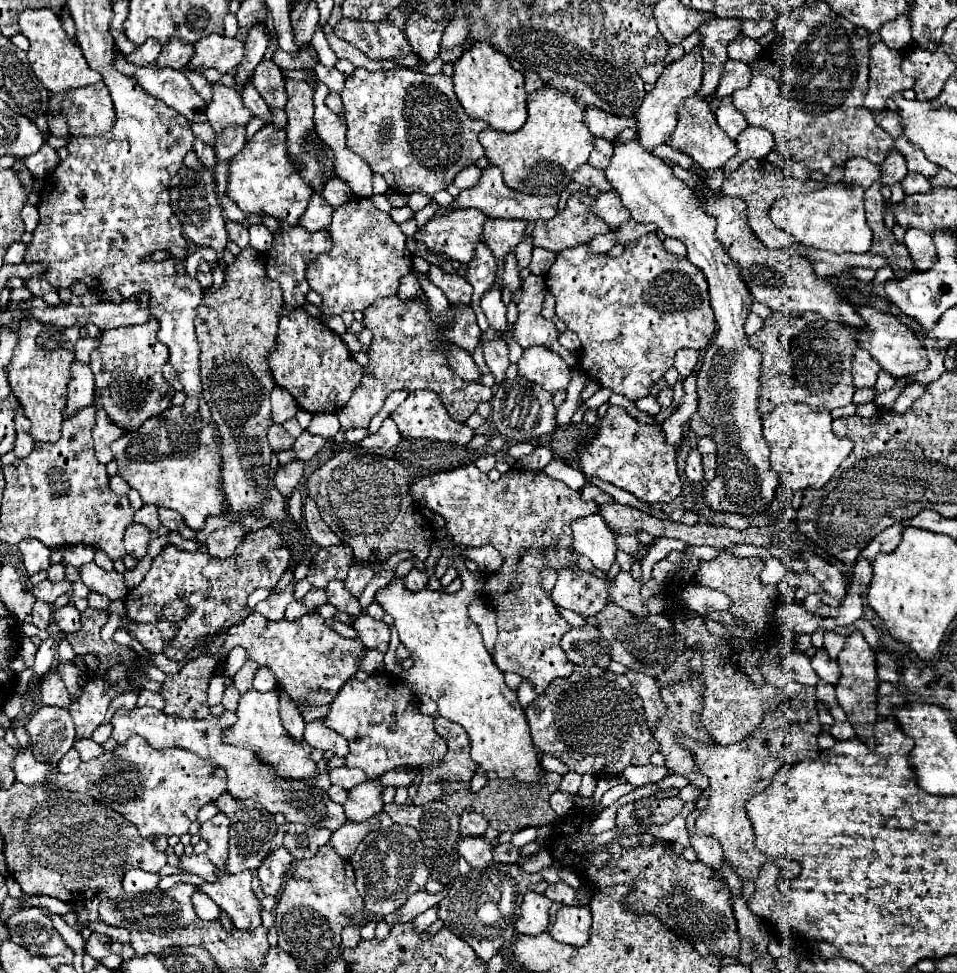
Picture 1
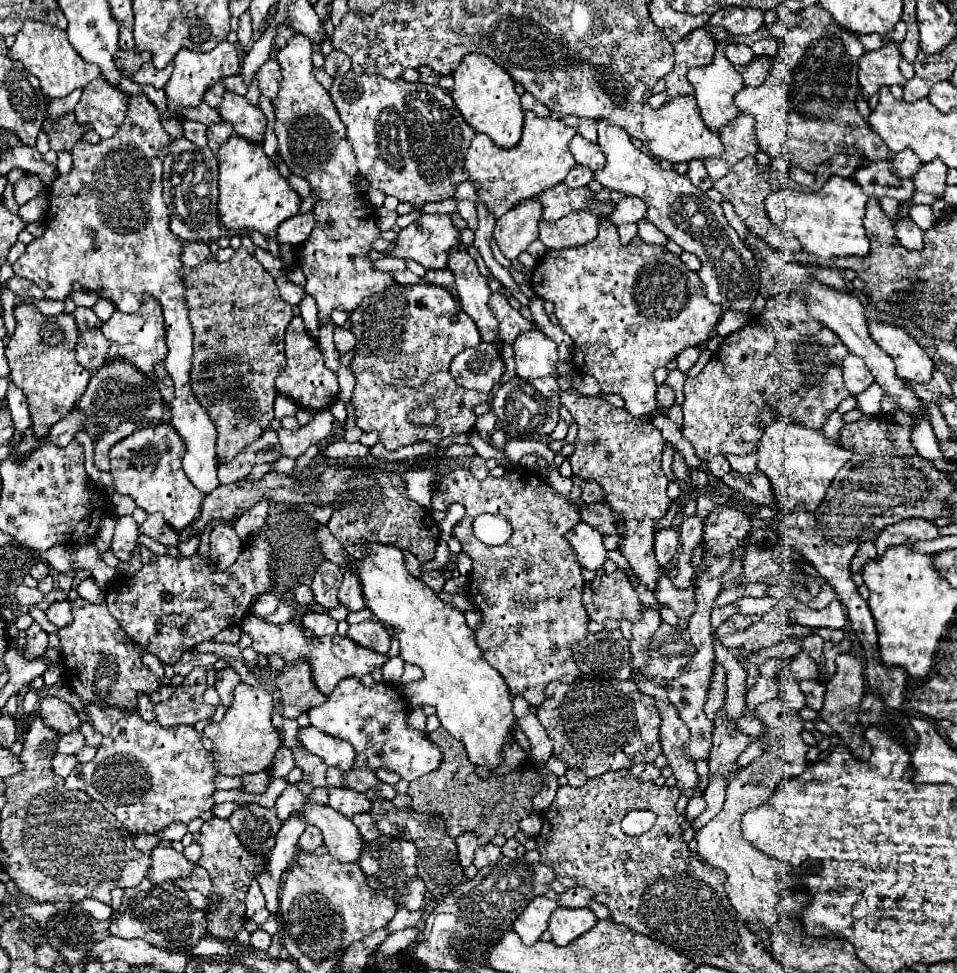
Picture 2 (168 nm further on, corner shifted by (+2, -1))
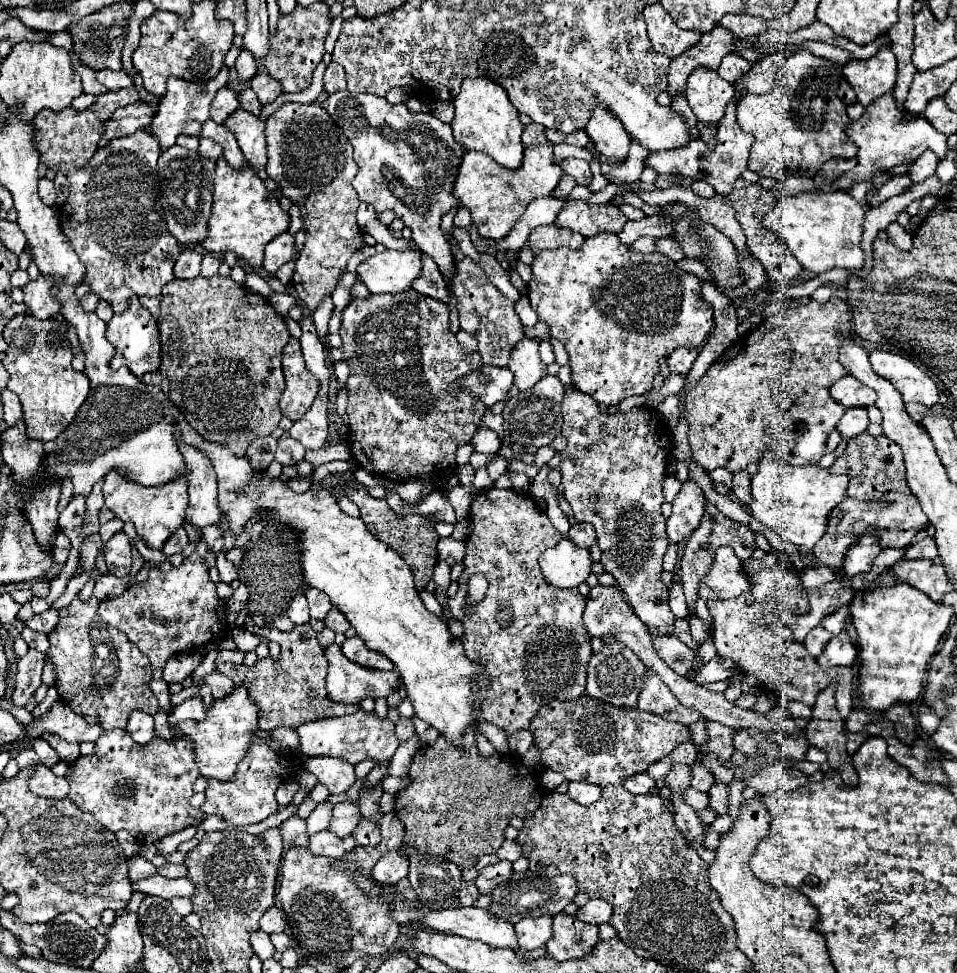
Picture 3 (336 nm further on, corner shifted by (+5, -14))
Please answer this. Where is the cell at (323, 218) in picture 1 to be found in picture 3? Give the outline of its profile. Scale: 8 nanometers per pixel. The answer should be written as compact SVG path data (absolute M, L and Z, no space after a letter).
M281 233L277 235L277 239L269 241L267 247L265 247L265 257L263 257L263 269L269 273L269 275L275 275L275 271L291 261L295 255L295 241L289 233Z

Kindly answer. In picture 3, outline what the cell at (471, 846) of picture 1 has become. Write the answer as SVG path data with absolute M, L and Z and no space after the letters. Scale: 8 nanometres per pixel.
M499 861L499 863L495 863L495 865L487 865L487 867L479 873L479 877L477 877L477 881L475 881L475 887L479 889L481 895L489 895L495 887L503 885L505 881L509 881L511 873L513 873L513 867L511 867L509 861Z

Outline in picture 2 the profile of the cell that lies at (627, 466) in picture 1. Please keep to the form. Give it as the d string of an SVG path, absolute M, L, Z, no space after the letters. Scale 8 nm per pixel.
M566 390L560 394L560 402L570 410L572 418L578 424L576 450L570 456L572 472L574 476L596 480L604 488L604 500L620 514L624 522L624 526L620 526L622 542L618 550L630 562L636 578L646 588L654 590L660 566L652 550L656 532L652 522L656 518L662 518L672 502L666 494L668 478L660 466L664 438L649 422L640 422L640 418L628 414L626 408L614 408L602 398L586 398Z

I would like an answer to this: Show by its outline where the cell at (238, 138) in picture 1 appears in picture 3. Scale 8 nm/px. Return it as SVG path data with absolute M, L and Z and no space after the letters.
M199 137L199 155L201 157L207 157L211 161L215 161L217 157L221 157L223 149L219 143L215 143L213 139L205 139L205 137Z

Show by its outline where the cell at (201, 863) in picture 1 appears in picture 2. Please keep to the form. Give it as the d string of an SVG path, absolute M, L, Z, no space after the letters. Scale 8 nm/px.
M158 846L152 852L152 868L148 876L152 884L160 884L166 880L176 880L180 876L188 876L194 870L194 862L188 862L182 852L176 852L172 846Z

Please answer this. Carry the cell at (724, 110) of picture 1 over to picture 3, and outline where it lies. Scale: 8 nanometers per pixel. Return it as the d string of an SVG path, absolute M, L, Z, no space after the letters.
M697 69L689 75L685 97L695 117L701 123L719 123L725 115L727 103L733 99L735 89L731 83L721 79L717 71Z

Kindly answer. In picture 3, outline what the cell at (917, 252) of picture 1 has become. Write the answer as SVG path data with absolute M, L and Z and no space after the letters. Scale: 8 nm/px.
M895 221L889 223L885 231L887 231L887 239L889 239L895 247L899 247L899 249L903 249L903 251L909 251L909 249L911 249L911 245L913 245L911 239L913 239L913 237L911 237L911 233L905 231L899 223L895 223Z

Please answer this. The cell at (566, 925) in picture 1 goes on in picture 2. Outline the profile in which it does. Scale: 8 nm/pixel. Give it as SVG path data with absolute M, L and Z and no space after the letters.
M558 906L554 914L550 916L548 932L552 934L552 942L558 946L566 946L578 936L582 936L586 930L594 928L598 922L596 914L590 908L562 908Z

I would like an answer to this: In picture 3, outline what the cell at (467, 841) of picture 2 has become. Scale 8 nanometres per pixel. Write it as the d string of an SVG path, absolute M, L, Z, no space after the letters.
M463 883L461 891L459 891L459 907L469 907L469 905L475 907L477 899L479 899L477 887L473 883Z

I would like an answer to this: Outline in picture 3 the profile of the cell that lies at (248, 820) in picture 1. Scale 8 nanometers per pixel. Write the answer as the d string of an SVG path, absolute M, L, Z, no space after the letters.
M295 815L287 819L279 829L285 845L303 845L303 847L309 845L309 833L305 833L305 819Z

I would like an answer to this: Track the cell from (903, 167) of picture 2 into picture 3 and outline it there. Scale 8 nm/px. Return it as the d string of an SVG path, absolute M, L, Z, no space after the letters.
M925 151L925 153L913 163L913 167L911 167L911 171L909 171L911 181L913 181L913 183L921 183L921 181L925 181L927 177L931 177L931 175L935 173L935 169L937 169L937 163L939 163L937 155L933 155L931 151Z

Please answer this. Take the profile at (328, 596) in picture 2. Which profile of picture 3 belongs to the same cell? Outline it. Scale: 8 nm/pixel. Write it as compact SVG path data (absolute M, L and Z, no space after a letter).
M307 589L305 591L305 597L309 601L309 611L311 611L311 617L313 619L325 619L327 611L333 607L329 603L329 597L317 589Z

